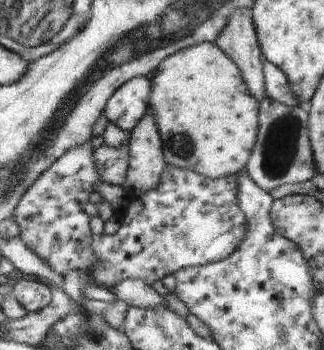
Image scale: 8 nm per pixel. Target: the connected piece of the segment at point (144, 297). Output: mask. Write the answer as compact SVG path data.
M125 278L108 290L130 307L159 308L159 306L167 305L167 300L163 295L141 280Z

